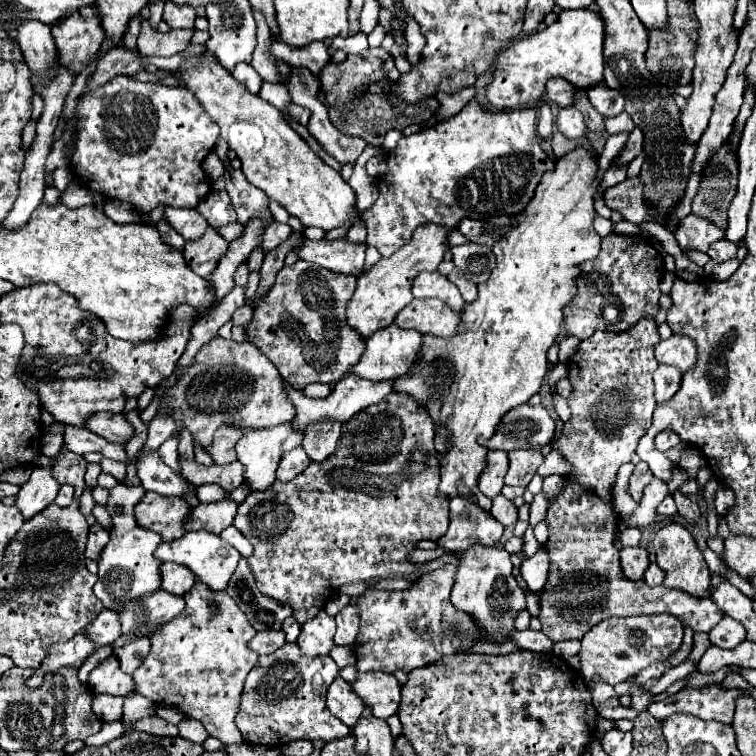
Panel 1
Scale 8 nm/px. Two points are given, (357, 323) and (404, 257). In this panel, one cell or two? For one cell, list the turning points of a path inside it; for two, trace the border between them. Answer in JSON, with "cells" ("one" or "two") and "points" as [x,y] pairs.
{"cells":"one","points":[[359,312]]}

